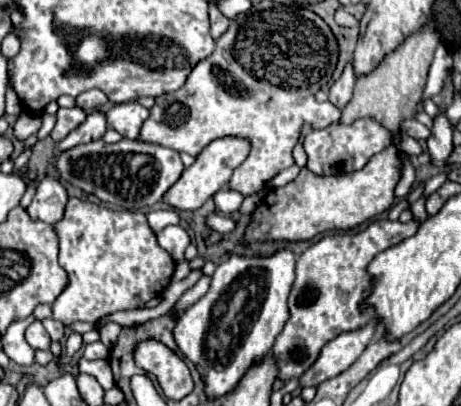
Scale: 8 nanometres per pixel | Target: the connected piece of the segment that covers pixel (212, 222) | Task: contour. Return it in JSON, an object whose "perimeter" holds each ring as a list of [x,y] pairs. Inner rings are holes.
{"perimeter":[[[207,214],[205,216],[205,226],[211,228],[211,230],[227,234],[235,228],[235,222],[231,218],[225,218],[225,216],[219,216],[219,214]]]}

